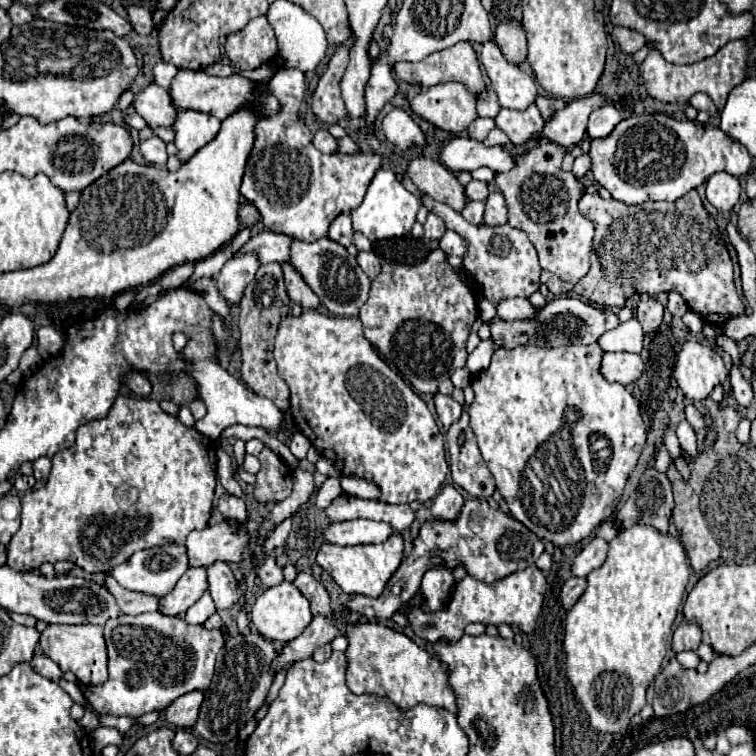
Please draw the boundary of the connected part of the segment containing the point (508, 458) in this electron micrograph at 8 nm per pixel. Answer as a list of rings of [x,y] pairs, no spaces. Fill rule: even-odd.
[[[598,344],[498,348],[490,368],[472,380],[474,402],[468,406],[470,426],[478,438],[484,462],[496,480],[498,492],[518,522],[542,540],[558,546],[582,542],[600,522],[612,516],[646,444],[646,426],[636,400],[626,386],[604,380],[600,360],[602,350]],[[564,420],[576,420],[570,432]]]

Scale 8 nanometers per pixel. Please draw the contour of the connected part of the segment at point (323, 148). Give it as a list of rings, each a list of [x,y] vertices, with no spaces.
[[[326,128],[316,130],[312,144],[314,144],[320,152],[334,152],[334,150],[336,150],[336,140],[328,134],[328,130],[326,130]]]

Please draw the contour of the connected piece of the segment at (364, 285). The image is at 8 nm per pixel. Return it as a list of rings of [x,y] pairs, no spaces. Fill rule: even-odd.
[[[320,238],[316,242],[294,240],[290,248],[290,264],[302,274],[306,284],[332,314],[358,316],[362,304],[368,300],[370,278],[362,272],[356,258],[350,256],[344,246],[330,238]]]

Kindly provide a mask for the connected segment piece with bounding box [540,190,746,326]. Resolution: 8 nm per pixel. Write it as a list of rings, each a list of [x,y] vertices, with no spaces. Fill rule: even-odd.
[[[690,190],[686,196],[678,198],[676,202],[646,202],[642,206],[626,206],[618,200],[604,200],[598,194],[584,194],[580,198],[580,212],[586,214],[596,226],[594,250],[590,260],[592,266],[590,272],[574,286],[556,278],[550,272],[542,272],[540,276],[542,284],[546,284],[554,296],[574,292],[598,306],[622,306],[632,294],[654,296],[660,292],[676,290],[686,300],[686,304],[694,314],[698,314],[704,322],[710,322],[714,326],[724,324],[724,320],[732,316],[744,314],[746,306],[734,286],[734,268],[726,242],[716,226],[716,220],[704,208],[702,198],[696,190]]]

